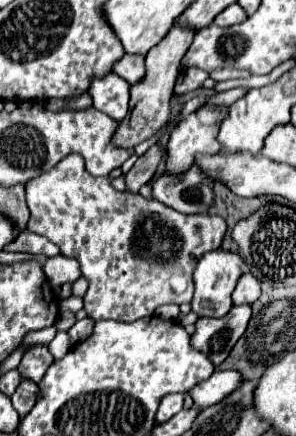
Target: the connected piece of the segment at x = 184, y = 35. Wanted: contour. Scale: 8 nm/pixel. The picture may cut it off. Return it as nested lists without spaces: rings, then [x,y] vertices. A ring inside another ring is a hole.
[[[174,24],[172,32],[168,32],[168,36],[164,36],[164,40],[160,44],[156,44],[156,48],[152,48],[146,54],[146,76],[144,76],[142,82],[132,86],[130,112],[128,112],[126,120],[120,122],[120,126],[114,134],[114,144],[116,146],[134,148],[136,144],[154,136],[168,122],[170,98],[174,94],[174,84],[176,84],[176,78],[178,78],[178,72],[180,72],[180,60],[184,58],[184,52],[190,48],[194,34],[196,34],[196,30],[192,30],[188,26]]]

